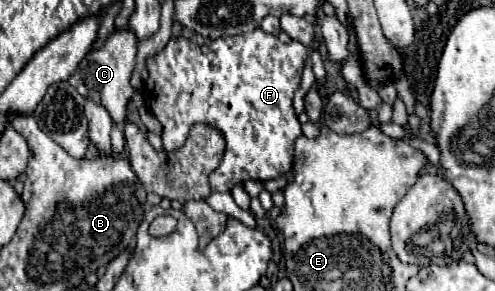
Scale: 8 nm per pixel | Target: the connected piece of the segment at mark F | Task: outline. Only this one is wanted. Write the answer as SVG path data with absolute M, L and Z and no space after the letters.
M260 27L256 31L212 41L206 55L200 46L189 39L170 39L170 43L158 55L148 59L150 77L143 90L147 106L162 123L164 149L178 149L194 123L208 123L218 127L226 139L224 159L220 167L210 175L212 191L224 193L230 191L232 185L240 185L248 179L268 181L286 175L294 165L294 141L302 135L298 115L292 107L292 97L300 87L306 59L308 49L302 43L280 43L274 35L268 35Z

